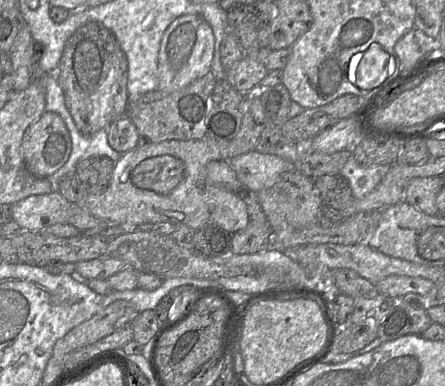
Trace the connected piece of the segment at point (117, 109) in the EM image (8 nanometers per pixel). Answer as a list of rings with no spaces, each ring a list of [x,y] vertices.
[[[88,22],[79,27],[67,40],[58,69],[56,80],[59,83],[69,111],[77,129],[89,137],[101,129],[106,129],[116,119],[126,116],[128,105],[128,61],[114,34],[97,22]]]

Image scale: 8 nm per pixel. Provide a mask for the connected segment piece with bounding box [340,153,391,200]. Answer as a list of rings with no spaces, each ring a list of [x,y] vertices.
[[[351,153],[340,174],[347,178],[353,197],[359,200],[380,183],[390,167],[391,165],[363,166]]]

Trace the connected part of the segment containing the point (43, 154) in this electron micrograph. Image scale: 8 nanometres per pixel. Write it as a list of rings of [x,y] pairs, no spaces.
[[[45,111],[27,128],[21,147],[27,170],[37,178],[48,178],[68,161],[72,142],[62,118]]]

